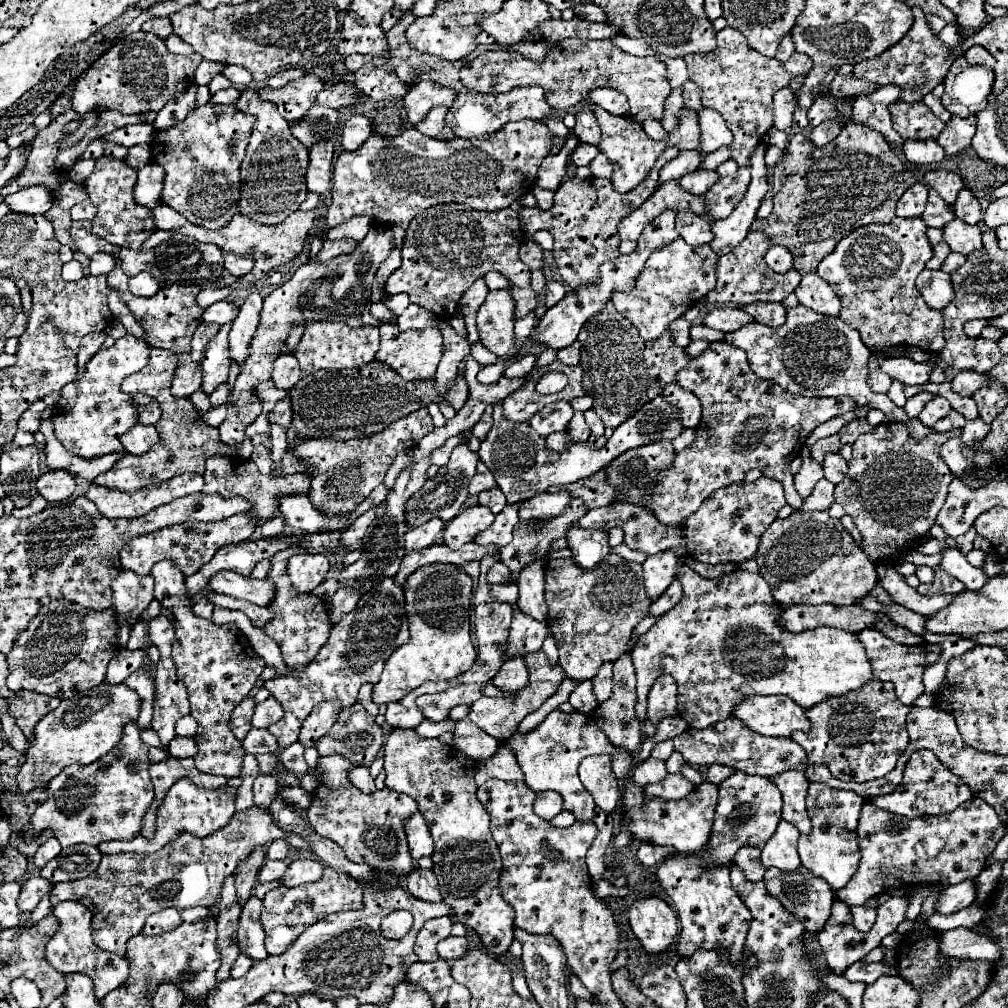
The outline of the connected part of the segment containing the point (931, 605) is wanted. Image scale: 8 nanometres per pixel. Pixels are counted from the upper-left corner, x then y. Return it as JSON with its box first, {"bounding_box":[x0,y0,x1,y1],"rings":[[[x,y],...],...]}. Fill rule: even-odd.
{"bounding_box":[876,565,952,617],"rings":[[[878,565],[876,571],[882,587],[892,593],[896,603],[924,617],[936,613],[936,609],[948,607],[952,601],[952,595],[920,595],[906,583],[906,579],[892,565]]]}

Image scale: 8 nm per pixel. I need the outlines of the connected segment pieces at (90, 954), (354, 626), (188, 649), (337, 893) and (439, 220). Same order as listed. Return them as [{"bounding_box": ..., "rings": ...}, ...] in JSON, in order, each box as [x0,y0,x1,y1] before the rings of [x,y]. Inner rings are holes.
[{"bounding_box":[46,901,130,999],"rings":[[[64,901],[64,903],[58,903],[52,913],[58,917],[60,927],[54,933],[54,937],[50,939],[50,943],[46,945],[46,959],[50,961],[50,965],[62,973],[78,971],[78,973],[88,975],[94,981],[98,999],[102,999],[106,993],[120,987],[126,981],[128,971],[130,971],[128,961],[126,961],[126,957],[120,957],[116,953],[108,953],[108,951],[102,951],[100,947],[96,947],[96,943],[92,941],[92,935],[90,935],[92,911],[78,901]]]},{"bounding_box":[264,577,408,749],"rings":[[[392,577],[378,581],[378,587],[364,595],[366,603],[350,611],[336,623],[330,631],[330,639],[318,651],[318,655],[300,671],[290,671],[286,677],[274,677],[266,681],[264,687],[272,697],[282,705],[284,717],[270,725],[268,731],[278,739],[278,747],[284,749],[298,739],[302,721],[310,711],[328,699],[338,699],[342,709],[356,703],[356,695],[364,683],[376,683],[380,679],[384,661],[398,649],[408,643],[408,615],[404,609],[404,589]]]},{"bounding_box":[152,561,266,778],"rings":[[[160,561],[152,567],[152,577],[156,581],[154,597],[172,611],[178,621],[176,641],[172,645],[172,659],[178,669],[178,677],[188,687],[188,699],[192,707],[192,717],[198,721],[196,741],[200,745],[194,761],[200,772],[226,778],[239,777],[244,749],[242,743],[228,729],[228,719],[232,709],[248,697],[250,689],[256,685],[266,663],[256,655],[250,641],[234,625],[218,627],[212,621],[198,619],[192,613],[190,599],[186,599],[184,575],[172,561]]]},{"bounding_box":[262,867,362,955],"rings":[[[326,867],[326,875],[318,883],[308,883],[292,889],[272,889],[264,895],[264,911],[262,911],[262,925],[266,931],[266,951],[270,955],[280,955],[296,941],[296,937],[304,931],[306,925],[314,925],[316,921],[324,919],[336,911],[360,909],[362,901],[362,887],[356,879]]]},{"bounding_box":[386,205,538,319],"rings":[[[464,205],[430,207],[412,219],[402,245],[402,265],[388,277],[386,295],[406,293],[412,303],[436,313],[440,319],[450,319],[464,289],[488,269],[494,269],[512,284],[509,292],[516,301],[514,319],[522,319],[536,309],[538,299],[531,288],[530,268],[518,259],[520,237],[524,239],[518,213],[510,207],[494,213]]]}]

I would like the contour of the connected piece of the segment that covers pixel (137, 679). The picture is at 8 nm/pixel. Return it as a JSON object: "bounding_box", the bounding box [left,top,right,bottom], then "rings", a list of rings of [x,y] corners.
{"bounding_box":[124,665,154,727],"rings":[[[142,665],[138,671],[134,671],[128,679],[124,679],[124,685],[134,689],[142,699],[142,709],[138,717],[140,727],[150,727],[152,721],[152,703],[154,703],[154,677],[150,671],[150,665]]]}

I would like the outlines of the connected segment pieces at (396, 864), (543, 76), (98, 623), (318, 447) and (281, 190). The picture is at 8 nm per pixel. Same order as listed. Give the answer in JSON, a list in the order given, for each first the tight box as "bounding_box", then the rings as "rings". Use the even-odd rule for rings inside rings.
[{"bounding_box":[306,755,418,877],"rings":[[[342,755],[320,757],[320,775],[316,777],[318,785],[312,793],[310,807],[306,809],[308,823],[320,837],[336,841],[350,861],[376,867],[378,871],[394,877],[406,877],[412,871],[412,857],[408,851],[404,823],[418,811],[416,801],[390,789],[370,795],[358,791],[348,779],[348,771],[352,771],[352,767],[354,763],[348,763]]]},{"bounding_box":[514,39,672,123],"rings":[[[564,39],[552,47],[550,55],[544,57],[544,61],[526,59],[522,67],[524,71],[514,71],[514,87],[540,85],[546,91],[548,105],[556,111],[580,103],[584,95],[596,87],[610,87],[628,97],[630,101],[628,117],[636,119],[636,123],[644,123],[646,117],[662,121],[664,103],[672,93],[664,61],[656,57],[634,57],[614,47],[608,39],[606,41]]]},{"bounding_box":[6,601,118,699],"rings":[[[52,601],[42,607],[28,629],[16,637],[12,651],[6,655],[10,669],[6,685],[10,691],[30,689],[42,695],[68,699],[76,691],[100,685],[118,649],[116,615],[112,609],[96,613],[70,601]]]},{"bounding_box":[296,407,434,513],"rings":[[[426,407],[410,413],[392,425],[388,425],[382,433],[364,437],[364,439],[348,439],[348,441],[330,441],[330,439],[304,439],[296,445],[296,455],[314,465],[312,473],[312,489],[310,501],[322,513],[348,513],[358,503],[366,499],[366,495],[384,481],[384,473],[398,451],[416,447],[424,435],[434,429],[432,417]]]},{"bounding_box":[236,89,308,225],"rings":[[[246,89],[242,91],[240,99],[236,101],[238,109],[252,113],[258,117],[252,137],[246,149],[246,159],[242,161],[240,167],[240,203],[238,211],[256,223],[264,225],[278,225],[282,223],[288,215],[292,215],[300,203],[306,199],[306,167],[308,167],[308,151],[292,137],[288,121],[276,111],[276,105],[262,101],[258,97],[258,91]]]}]

